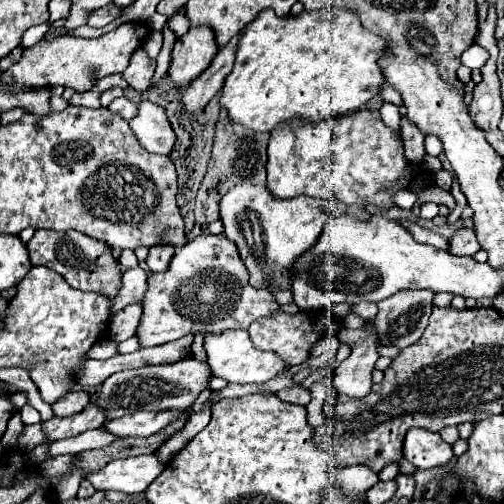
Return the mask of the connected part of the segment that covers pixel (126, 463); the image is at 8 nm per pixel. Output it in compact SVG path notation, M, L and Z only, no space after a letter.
M155 454L129 456L109 462L101 472L91 474L87 480L97 490L119 490L125 494L141 494L165 470Z

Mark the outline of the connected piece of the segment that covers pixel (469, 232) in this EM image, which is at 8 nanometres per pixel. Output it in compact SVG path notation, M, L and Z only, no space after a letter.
M459 228L449 238L449 252L457 256L473 256L477 250L481 250L475 230L473 228Z

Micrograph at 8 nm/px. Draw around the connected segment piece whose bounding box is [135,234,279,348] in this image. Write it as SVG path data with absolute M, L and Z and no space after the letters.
M201 234L177 248L169 268L151 274L147 286L143 316L135 332L143 348L161 346L187 334L195 334L195 320L191 320L189 314L197 314L197 334L205 336L237 328L247 330L253 320L271 316L279 310L279 304L269 290L255 290L249 286L249 274L239 258L237 246L223 234Z

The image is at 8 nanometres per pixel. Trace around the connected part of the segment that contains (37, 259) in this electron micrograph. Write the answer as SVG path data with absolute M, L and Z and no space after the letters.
M37 230L35 236L27 242L29 258L33 266L47 266L61 274L69 286L85 290L85 292L101 292L109 296L111 300L117 296L121 288L121 266L115 260L113 252L105 242L97 242L85 234L79 234L77 230L67 232L55 232L55 230Z

